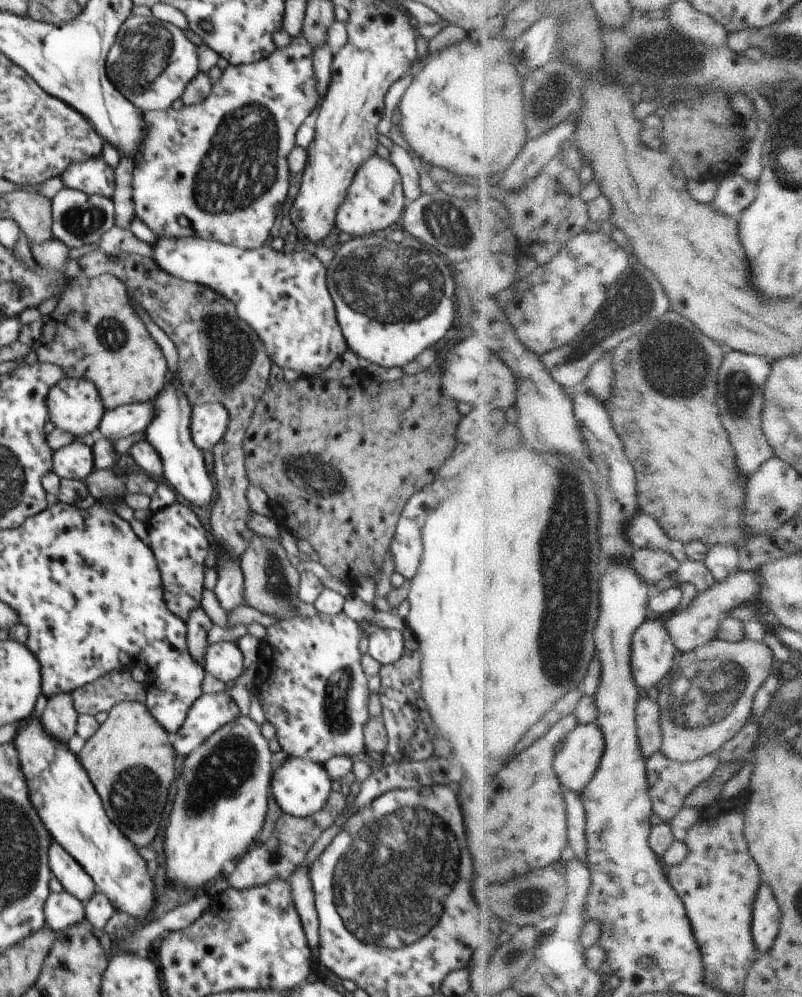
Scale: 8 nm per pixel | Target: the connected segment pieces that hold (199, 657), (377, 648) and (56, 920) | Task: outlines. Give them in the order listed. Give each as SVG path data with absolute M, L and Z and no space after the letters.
M202 607L196 608L190 612L188 620L185 622L187 628L187 643L190 656L204 666L204 655L206 654L207 644L206 637L212 628L212 621L206 615Z
M377 628L368 637L368 654L381 665L394 664L406 652L399 630Z
M66 890L51 892L44 906L45 922L53 931L66 930L76 924L87 923L84 903Z

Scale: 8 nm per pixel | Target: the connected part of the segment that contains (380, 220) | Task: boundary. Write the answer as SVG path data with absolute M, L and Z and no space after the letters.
M374 154L356 171L342 206L336 210L336 228L350 238L374 234L398 222L407 203L396 166L388 158Z

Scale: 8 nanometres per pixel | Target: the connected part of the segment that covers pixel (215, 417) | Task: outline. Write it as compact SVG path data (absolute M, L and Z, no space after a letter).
M219 402L191 407L190 432L192 442L202 450L212 450L224 436L229 423L229 412Z

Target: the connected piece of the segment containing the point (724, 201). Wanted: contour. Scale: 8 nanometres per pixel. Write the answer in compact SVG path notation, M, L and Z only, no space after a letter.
M736 174L722 181L712 203L716 208L720 208L720 212L741 218L754 201L758 200L758 196L760 196L760 179L748 180L744 175Z

